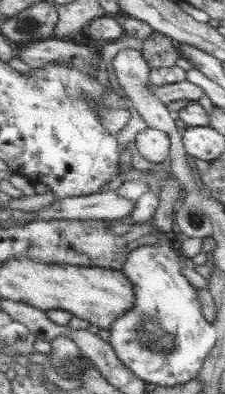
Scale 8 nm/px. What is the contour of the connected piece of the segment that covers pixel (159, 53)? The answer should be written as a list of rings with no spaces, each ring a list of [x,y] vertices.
[[[158,31],[142,40],[141,54],[150,69],[175,66],[177,59],[181,58],[175,41]]]

